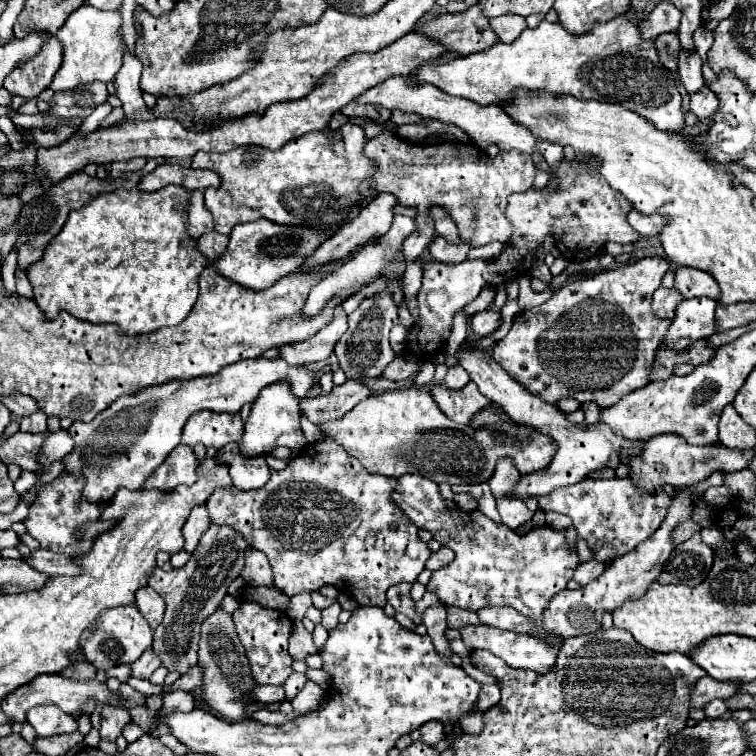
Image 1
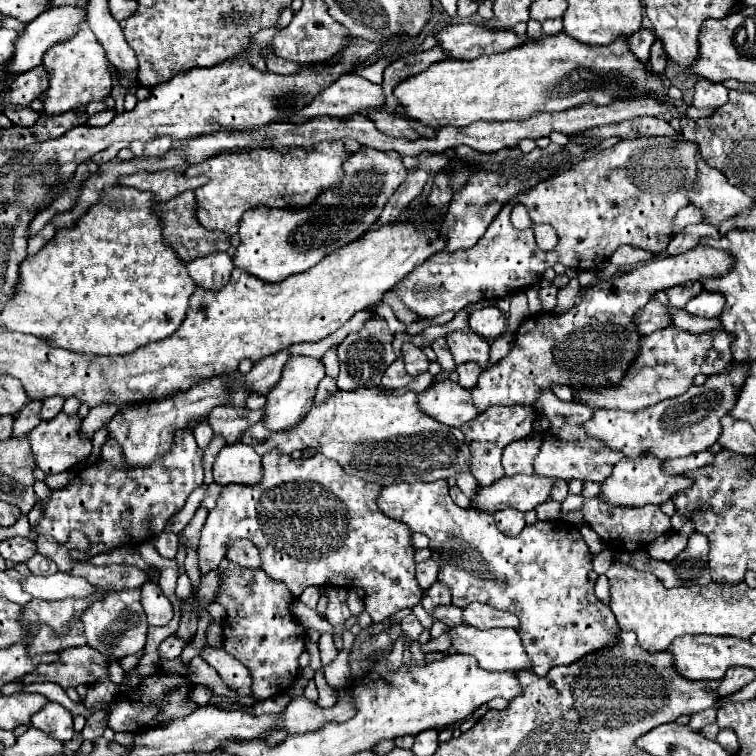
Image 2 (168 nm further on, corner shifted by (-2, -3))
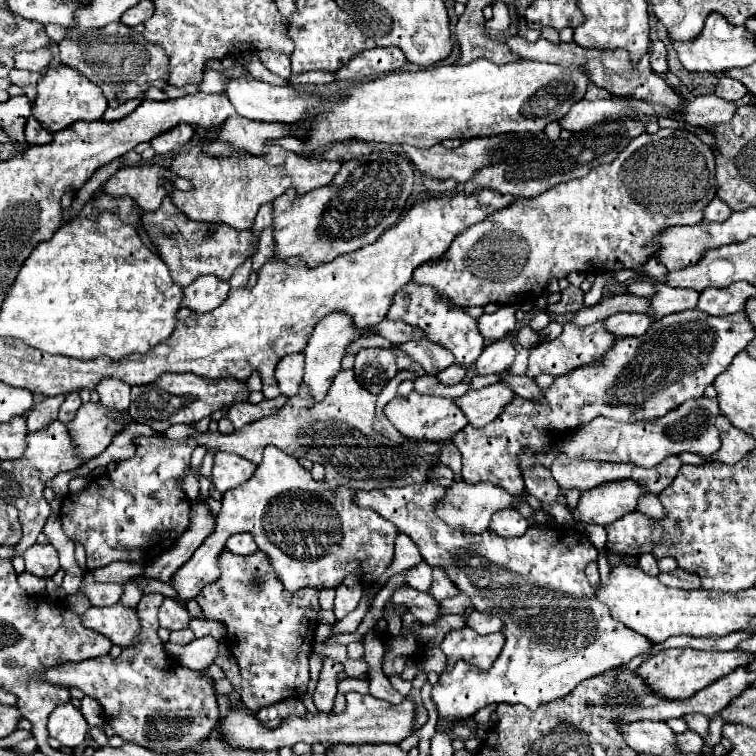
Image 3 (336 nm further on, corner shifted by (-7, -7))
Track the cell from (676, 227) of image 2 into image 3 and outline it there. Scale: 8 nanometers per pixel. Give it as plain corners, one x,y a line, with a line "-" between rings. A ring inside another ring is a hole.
715,198
707,208
705,208
705,218
707,222
723,222
733,214
733,210
719,198

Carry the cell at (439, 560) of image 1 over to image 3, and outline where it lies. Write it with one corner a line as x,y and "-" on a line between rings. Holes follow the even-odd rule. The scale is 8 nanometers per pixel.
419,562
415,568
411,568
407,574
405,574
405,584
415,588
415,590
421,590
421,592
429,592
429,586
431,586
431,566
427,566
425,562

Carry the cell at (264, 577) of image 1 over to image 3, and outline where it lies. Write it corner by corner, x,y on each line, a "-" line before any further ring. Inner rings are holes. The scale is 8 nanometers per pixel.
235,534
235,536
231,536
231,538
227,540
227,548
229,548
231,552
235,552
235,554
245,556
245,554
255,552
255,550
257,550
257,544
255,544
255,540
253,540
251,534

